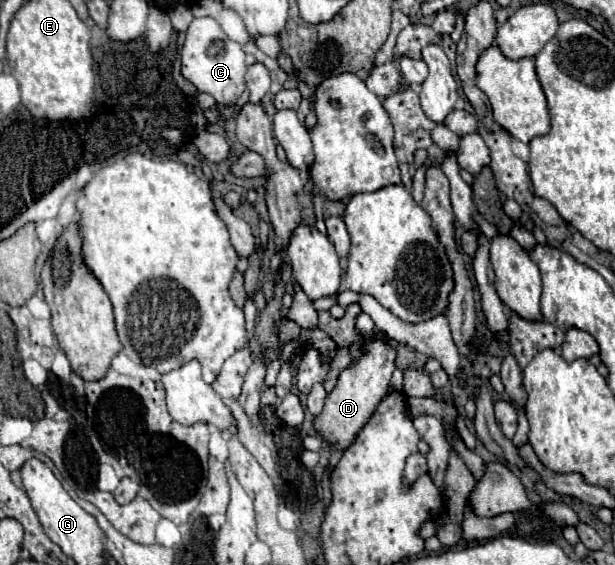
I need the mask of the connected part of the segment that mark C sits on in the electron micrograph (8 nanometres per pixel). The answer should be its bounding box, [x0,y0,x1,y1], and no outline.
[182,17,246,103]

